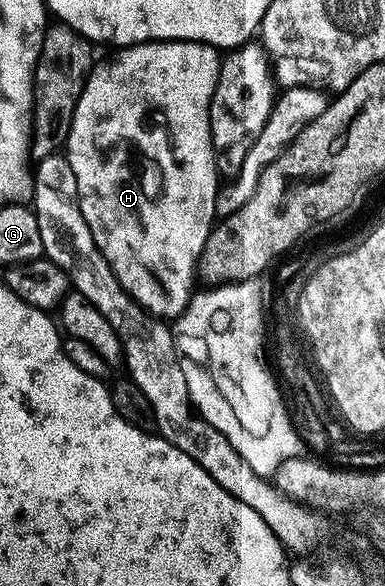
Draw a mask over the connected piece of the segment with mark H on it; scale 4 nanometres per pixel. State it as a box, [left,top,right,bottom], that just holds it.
[66,42,222,320]

